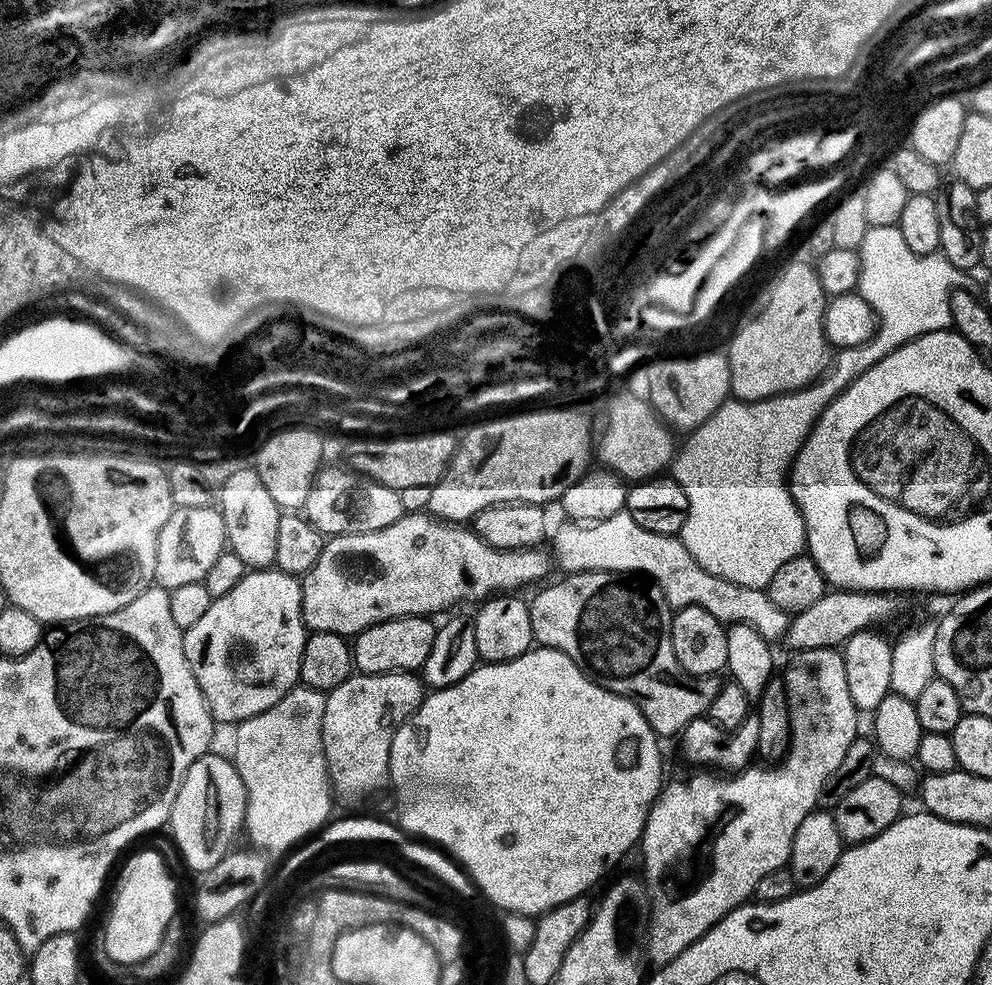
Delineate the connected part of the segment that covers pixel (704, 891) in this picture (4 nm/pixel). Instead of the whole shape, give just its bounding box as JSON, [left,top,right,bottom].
[638,648,858,965]

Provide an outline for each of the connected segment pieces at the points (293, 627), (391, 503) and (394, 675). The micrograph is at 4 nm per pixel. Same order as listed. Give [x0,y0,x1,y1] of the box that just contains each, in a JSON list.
[[184,567,309,726],[302,466,406,538],[321,672,426,804]]

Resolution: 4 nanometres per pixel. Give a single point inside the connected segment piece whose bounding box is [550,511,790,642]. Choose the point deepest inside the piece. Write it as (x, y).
(617, 544)

